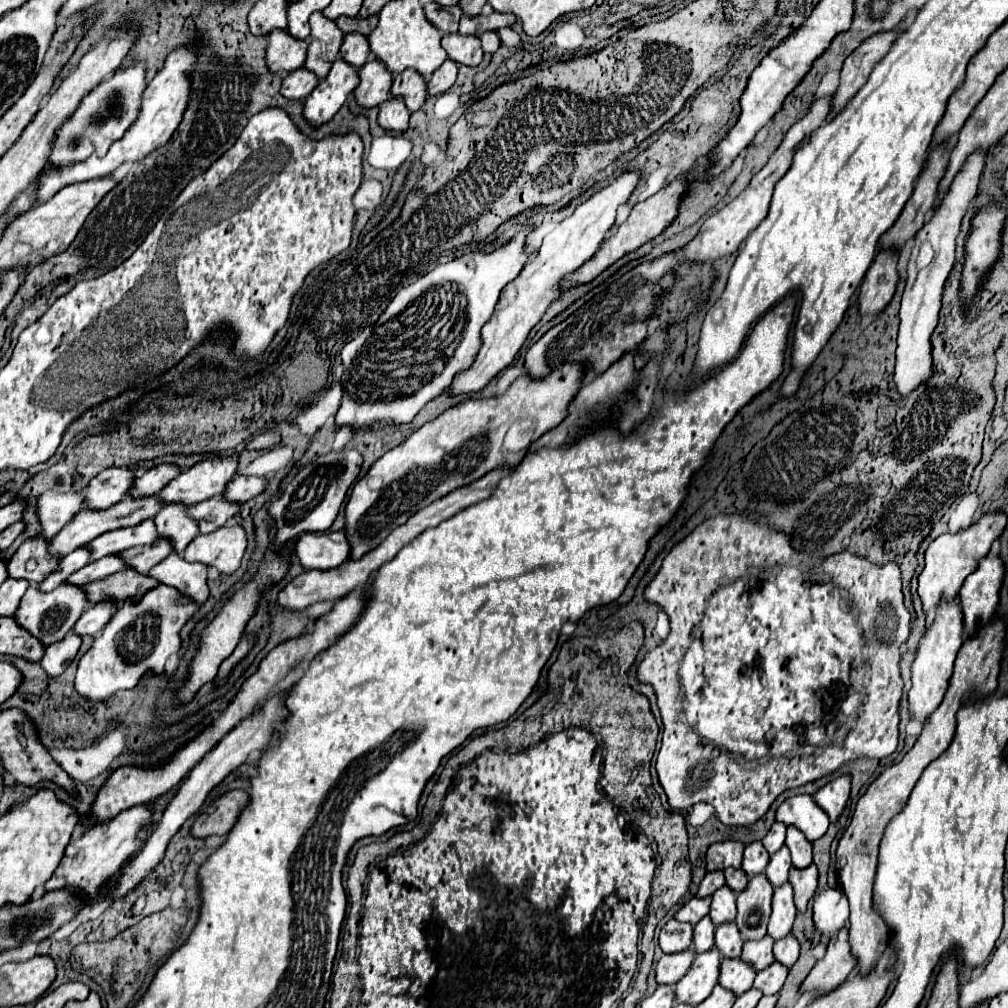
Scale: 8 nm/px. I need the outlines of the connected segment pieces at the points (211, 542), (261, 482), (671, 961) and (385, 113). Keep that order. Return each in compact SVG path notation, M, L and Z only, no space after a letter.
M224 525L212 533L198 535L186 549L186 561L206 563L210 567L218 567L222 573L232 575L246 553L248 537L242 525Z
M236 475L228 487L224 497L228 497L228 501L238 501L244 503L256 495L260 495L264 489L268 487L268 481L264 477L252 477L252 475Z
M684 949L680 953L662 955L662 959L656 965L656 981L660 985L676 985L690 969L694 961L694 949Z
M390 97L388 101L384 101L380 105L380 115L378 115L378 123L382 129L390 129L390 131L406 131L408 129L408 121L410 121L410 111L404 103L404 99L396 99Z

